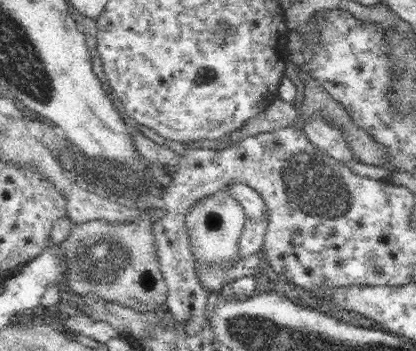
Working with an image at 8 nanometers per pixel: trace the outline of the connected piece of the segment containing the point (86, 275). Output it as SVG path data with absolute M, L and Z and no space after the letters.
M103 220L81 226L75 224L69 238L59 248L67 260L67 284L75 294L87 296L95 292L99 298L117 302L135 312L151 312L165 304L167 286L159 268L153 228L149 224L111 226Z

